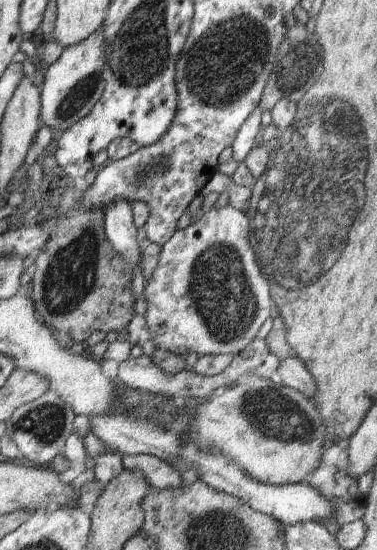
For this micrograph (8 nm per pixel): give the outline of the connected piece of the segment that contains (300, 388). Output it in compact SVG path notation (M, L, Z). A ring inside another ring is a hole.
M299 357L281 360L277 372L285 386L315 399L315 380Z

